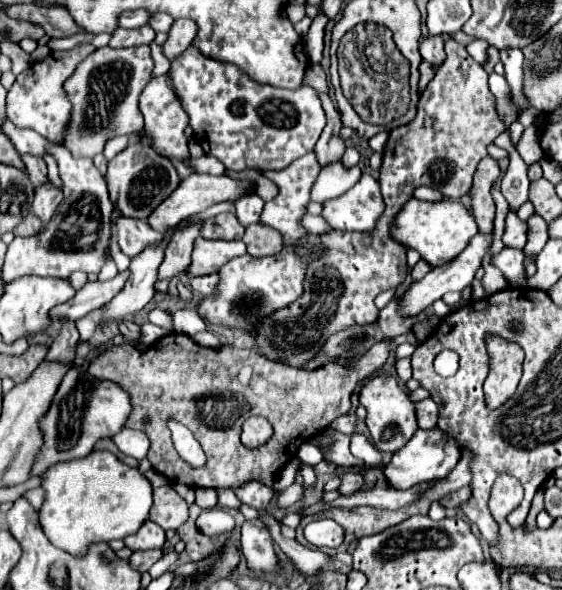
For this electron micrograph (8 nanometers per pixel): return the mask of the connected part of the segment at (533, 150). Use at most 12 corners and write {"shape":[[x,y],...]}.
{"shape":[[536,126],[524,130],[516,150],[528,166],[544,154]]}

